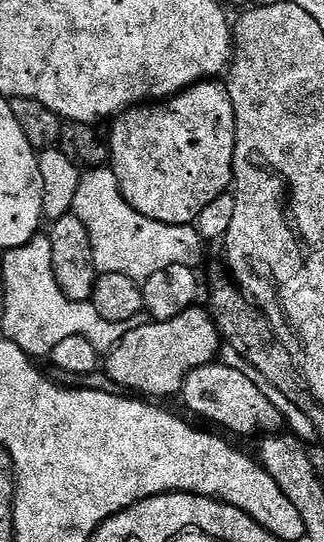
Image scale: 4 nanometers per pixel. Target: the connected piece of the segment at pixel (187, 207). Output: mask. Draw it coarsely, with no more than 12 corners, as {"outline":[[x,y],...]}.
{"outline":[[221,81],[123,110],[119,192],[148,220],[197,223],[231,189]]}

